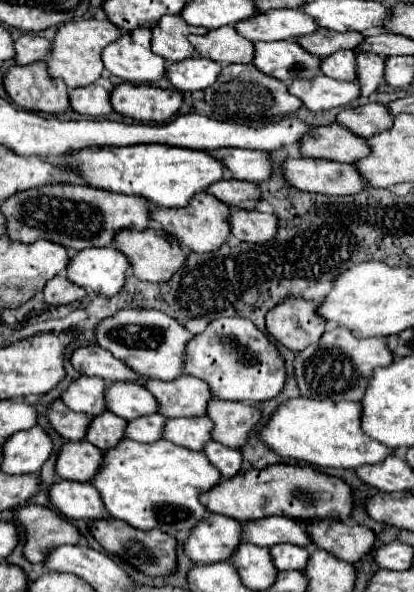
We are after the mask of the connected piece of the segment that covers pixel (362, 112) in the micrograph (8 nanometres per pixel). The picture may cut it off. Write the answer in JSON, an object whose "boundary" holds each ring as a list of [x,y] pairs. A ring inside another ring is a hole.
{"boundary":[[[365,104],[357,108],[347,108],[337,114],[337,122],[351,130],[359,138],[369,138],[391,124],[389,110],[381,104]]]}

